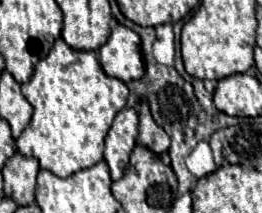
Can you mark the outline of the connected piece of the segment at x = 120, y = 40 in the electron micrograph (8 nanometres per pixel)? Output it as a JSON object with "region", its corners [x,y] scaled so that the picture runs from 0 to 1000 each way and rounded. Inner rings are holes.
{"region":[[[447,113],[408,207],[393,207],[378,235],[378,291],[408,357],[439,357],[469,385],[546,366],[553,310],[538,272],[531,169],[508,141]]]}

